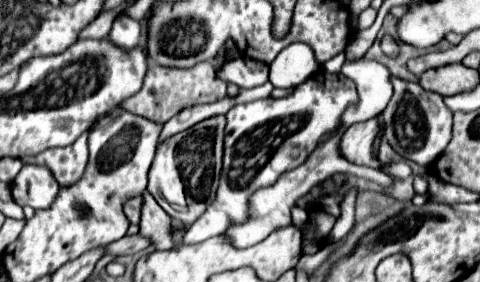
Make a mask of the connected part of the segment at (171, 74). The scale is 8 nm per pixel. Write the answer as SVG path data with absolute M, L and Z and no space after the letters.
M200 62L192 68L166 68L166 66L150 66L144 78L144 86L138 94L120 102L120 108L132 112L136 116L148 118L156 124L168 122L180 110L194 106L194 104L208 104L216 102L226 96L226 84L216 76L216 70L210 62Z

